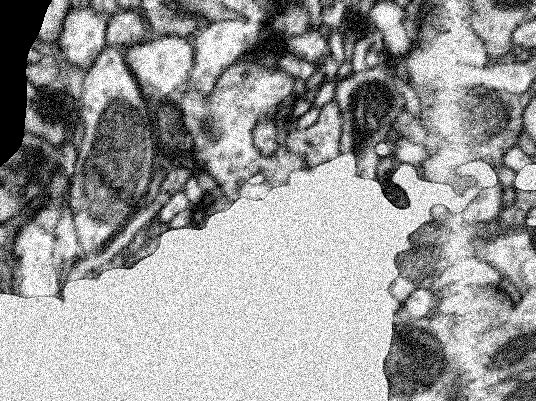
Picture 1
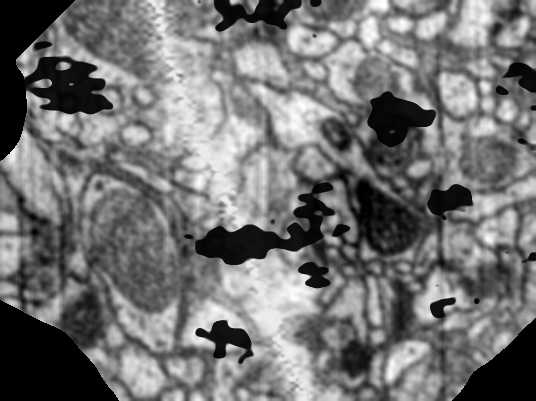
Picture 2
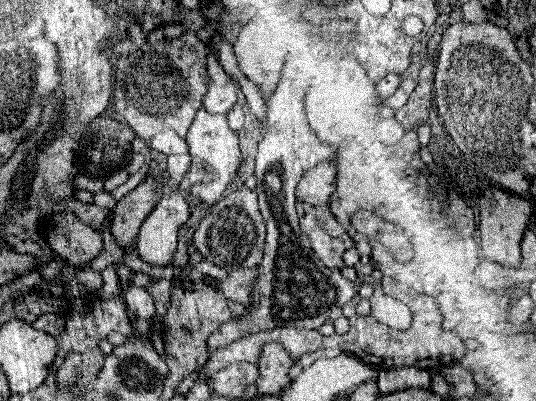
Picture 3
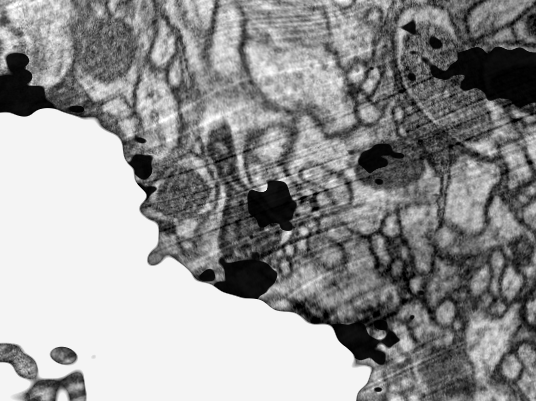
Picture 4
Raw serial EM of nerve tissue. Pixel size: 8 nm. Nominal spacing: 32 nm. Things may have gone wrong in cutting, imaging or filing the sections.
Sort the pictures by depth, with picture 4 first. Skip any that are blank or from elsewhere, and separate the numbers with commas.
4, 3, 2, 1

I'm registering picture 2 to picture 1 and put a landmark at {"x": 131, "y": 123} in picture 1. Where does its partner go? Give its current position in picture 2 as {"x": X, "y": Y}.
{"x": 160, "y": 281}

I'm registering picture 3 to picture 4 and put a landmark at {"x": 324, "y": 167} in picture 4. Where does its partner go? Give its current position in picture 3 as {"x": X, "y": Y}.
{"x": 376, "y": 215}

